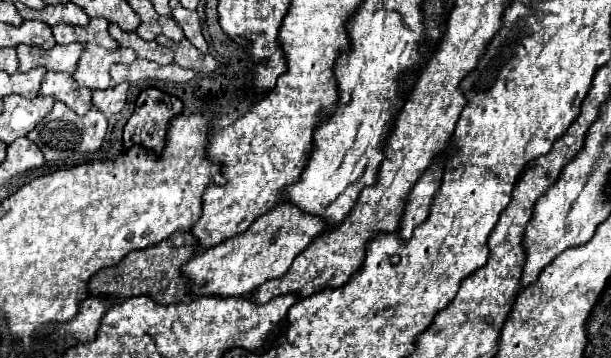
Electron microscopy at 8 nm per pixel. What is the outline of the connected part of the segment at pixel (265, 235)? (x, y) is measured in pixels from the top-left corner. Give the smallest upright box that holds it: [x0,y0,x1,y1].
[182,203,322,297]

